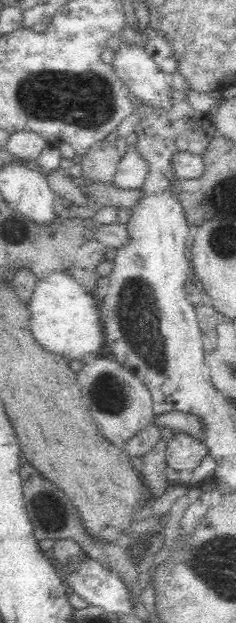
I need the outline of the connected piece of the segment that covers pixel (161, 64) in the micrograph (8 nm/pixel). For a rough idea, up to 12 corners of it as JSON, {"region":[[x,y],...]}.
{"region":[[135,19],[143,48],[161,74],[180,72],[178,54],[165,32]]}

